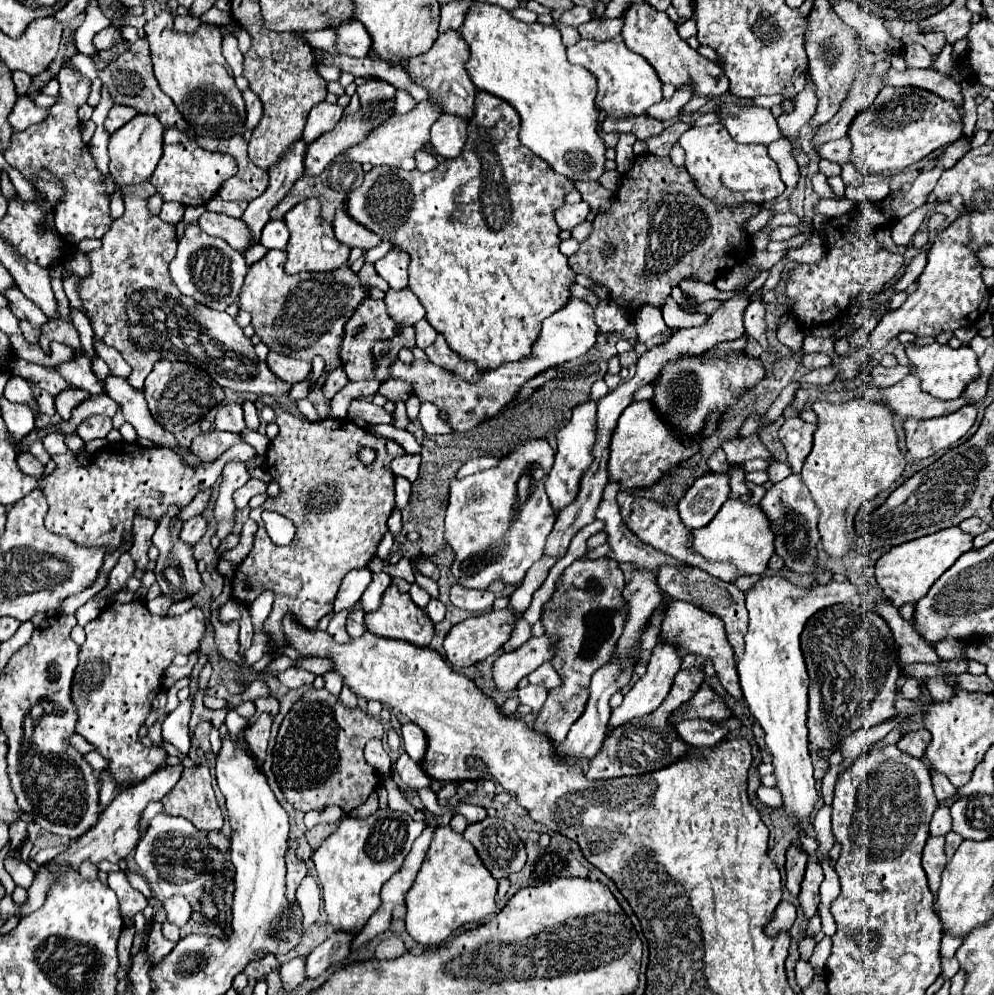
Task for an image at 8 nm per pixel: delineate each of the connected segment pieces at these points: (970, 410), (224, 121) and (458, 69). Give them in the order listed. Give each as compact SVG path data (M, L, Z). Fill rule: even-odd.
M967 405L951 415L937 419L925 419L925 421L907 419L905 431L909 453L917 459L925 459L937 451L951 449L971 429L975 417L977 417L975 407Z
M165 9L159 17L153 17L151 21L147 21L145 33L151 47L155 77L163 93L167 93L173 99L173 103L185 115L185 119L187 121L195 119L197 123L197 113L201 117L201 111L197 109L217 109L217 113L209 115L209 123L205 123L209 135L219 139L229 139L231 135L241 133L245 125L245 103L243 103L241 91L235 85L233 73L227 69L227 61L221 55L223 37L219 29L213 25L203 25L193 35L175 33L173 13Z
M447 29L445 33L439 33L435 45L425 53L407 63L407 71L415 83L421 83L421 87L429 93L429 99L433 103L439 103L439 109L443 113L455 113L461 117L471 119L473 115L473 99L475 99L475 83L471 83L471 77L467 75L467 43L459 39L457 29Z

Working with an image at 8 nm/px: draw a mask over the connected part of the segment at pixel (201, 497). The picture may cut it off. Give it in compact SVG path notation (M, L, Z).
M203 491L203 493L199 493L199 495L197 495L197 497L187 505L187 507L181 509L178 518L187 521L187 519L191 519L191 517L195 517L195 515L201 515L203 509L207 507L209 493L211 493L211 491Z

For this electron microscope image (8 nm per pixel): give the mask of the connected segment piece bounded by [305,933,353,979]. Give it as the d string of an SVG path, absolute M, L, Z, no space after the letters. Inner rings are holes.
M333 933L325 943L321 943L311 955L305 959L305 977L315 979L325 973L331 965L345 961L349 955L349 943L353 935L349 933Z

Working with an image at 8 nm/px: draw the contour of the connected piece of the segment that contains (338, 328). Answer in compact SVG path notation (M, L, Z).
M267 251L261 261L249 267L239 293L239 309L251 313L255 335L259 335L271 351L303 361L311 361L315 355L321 355L327 363L325 369L333 371L341 365L339 345L343 327L355 307L367 297L367 289L347 263L331 273L287 275L283 271L285 259L285 251Z

